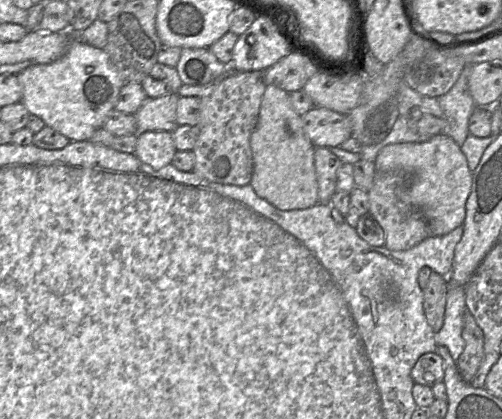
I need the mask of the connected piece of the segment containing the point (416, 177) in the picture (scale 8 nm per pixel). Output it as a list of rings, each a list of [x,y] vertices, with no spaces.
[[[438,134],[424,142],[389,144],[379,151],[374,164],[377,172],[405,170],[409,173],[406,200],[427,220],[430,236],[443,236],[463,225],[472,172],[460,146],[452,138]]]

